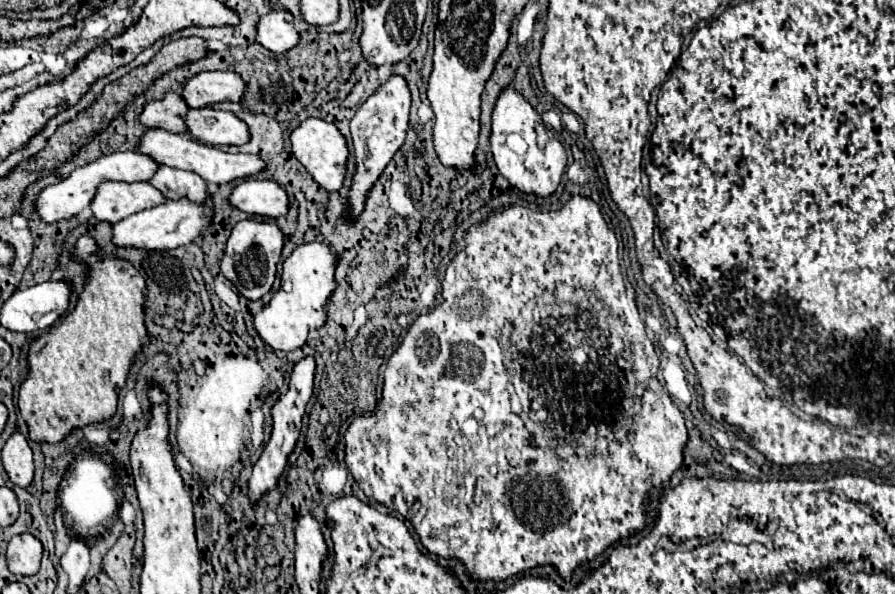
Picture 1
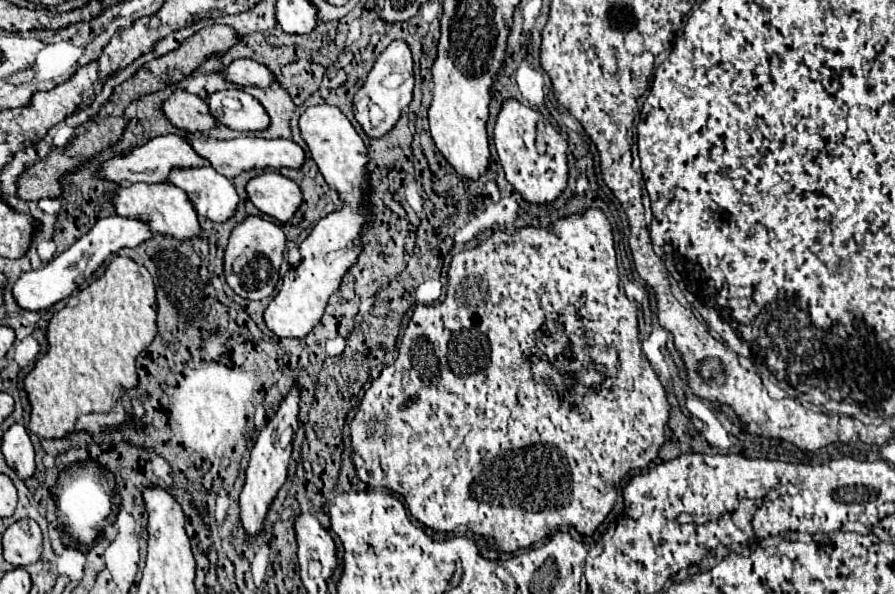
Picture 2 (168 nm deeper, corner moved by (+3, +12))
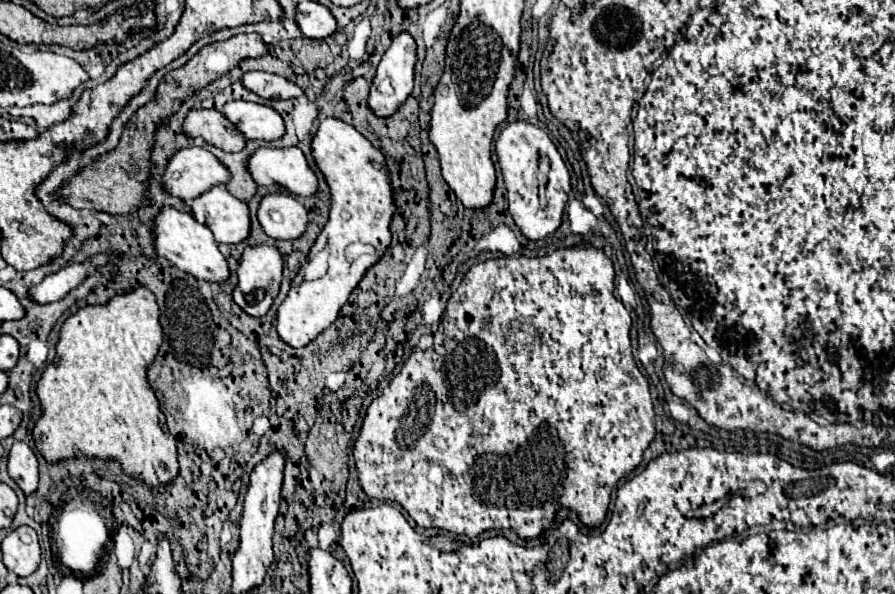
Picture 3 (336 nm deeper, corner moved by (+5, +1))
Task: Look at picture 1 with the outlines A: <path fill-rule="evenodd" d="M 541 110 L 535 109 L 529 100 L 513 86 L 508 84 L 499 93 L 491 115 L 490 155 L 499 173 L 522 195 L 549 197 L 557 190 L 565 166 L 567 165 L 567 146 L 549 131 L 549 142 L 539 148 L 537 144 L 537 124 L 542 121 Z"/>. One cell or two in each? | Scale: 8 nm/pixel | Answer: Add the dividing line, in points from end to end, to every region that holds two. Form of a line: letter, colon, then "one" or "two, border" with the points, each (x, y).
A: one

